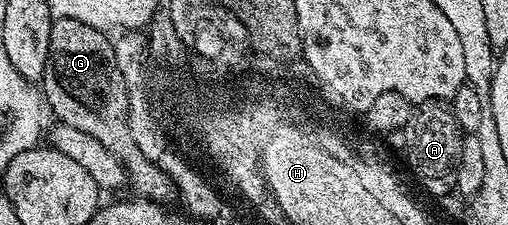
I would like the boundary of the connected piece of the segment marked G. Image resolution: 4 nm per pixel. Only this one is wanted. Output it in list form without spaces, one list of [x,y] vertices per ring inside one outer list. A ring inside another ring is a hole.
[[[55,19],[51,25],[50,37],[54,43],[52,64],[45,64],[41,80],[41,95],[46,106],[58,122],[73,125],[89,137],[97,137],[105,149],[109,149],[123,163],[127,171],[129,187],[136,196],[152,201],[167,201],[176,190],[171,178],[160,169],[158,162],[147,159],[134,143],[127,127],[128,92],[120,83],[119,72],[112,63],[112,40],[104,32],[91,31],[93,26],[83,27],[70,19]]]

